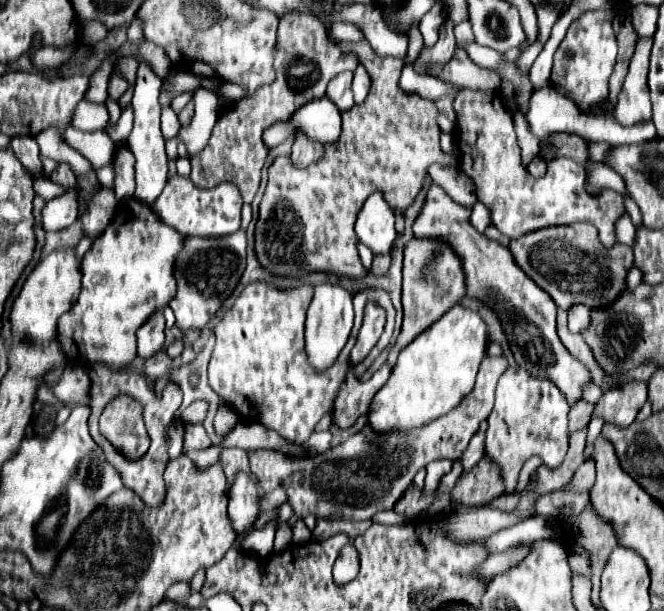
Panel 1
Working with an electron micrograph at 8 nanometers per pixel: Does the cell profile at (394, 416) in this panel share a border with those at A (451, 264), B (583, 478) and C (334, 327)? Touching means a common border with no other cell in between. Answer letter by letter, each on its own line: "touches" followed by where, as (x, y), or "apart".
A: touches (420, 333)
B: apart
C: apart

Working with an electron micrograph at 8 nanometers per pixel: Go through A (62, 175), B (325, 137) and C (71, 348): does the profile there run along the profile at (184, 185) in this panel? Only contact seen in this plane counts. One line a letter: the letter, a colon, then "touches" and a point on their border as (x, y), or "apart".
A: apart
B: apart
C: touches (165, 223)

